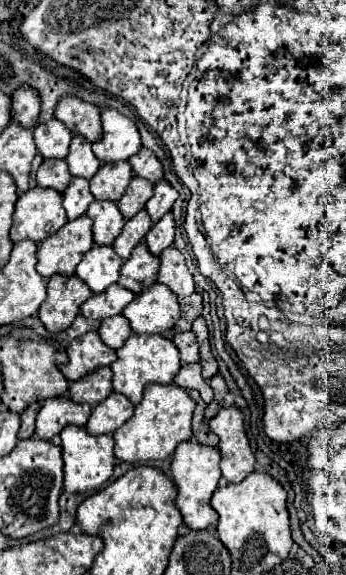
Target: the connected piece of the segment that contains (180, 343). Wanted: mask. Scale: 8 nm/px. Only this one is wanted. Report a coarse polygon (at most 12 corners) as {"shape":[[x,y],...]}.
{"shape":[[193,330],[177,332],[173,342],[181,362],[199,360],[199,344]]}

